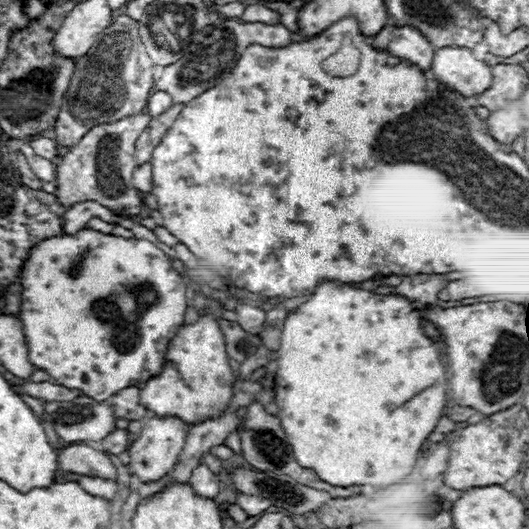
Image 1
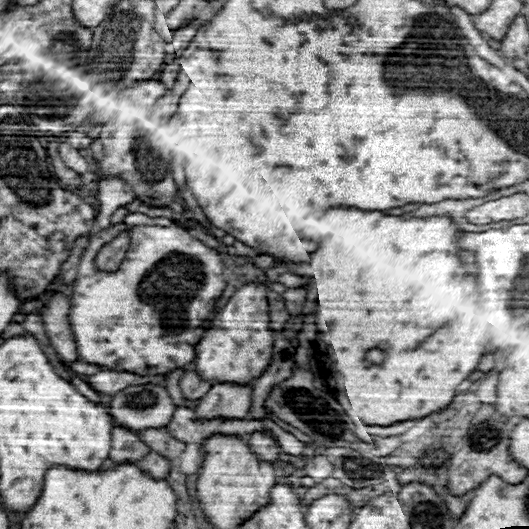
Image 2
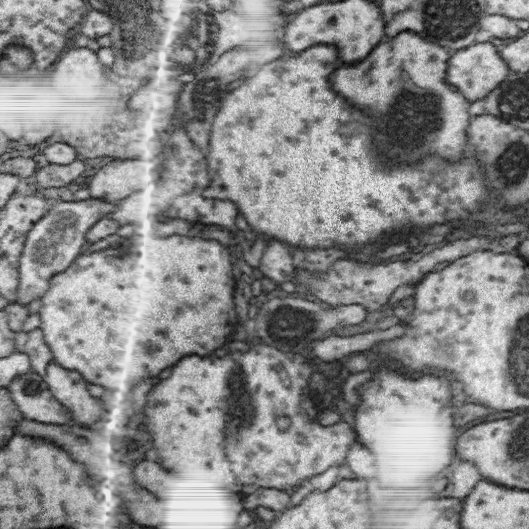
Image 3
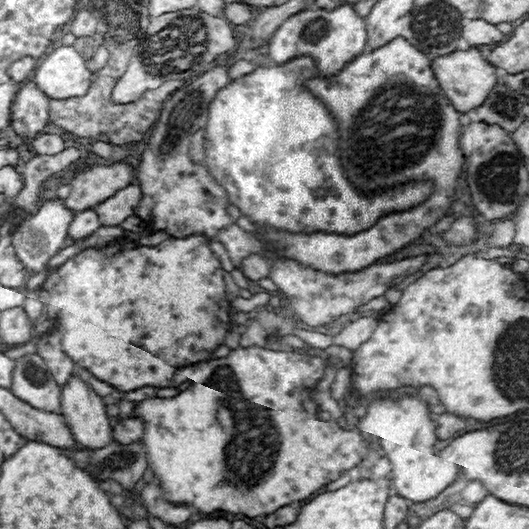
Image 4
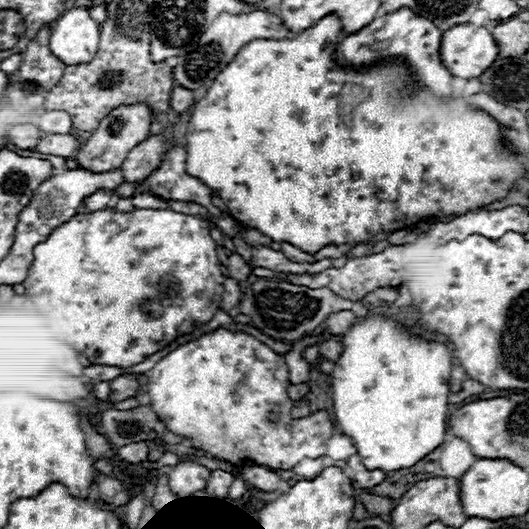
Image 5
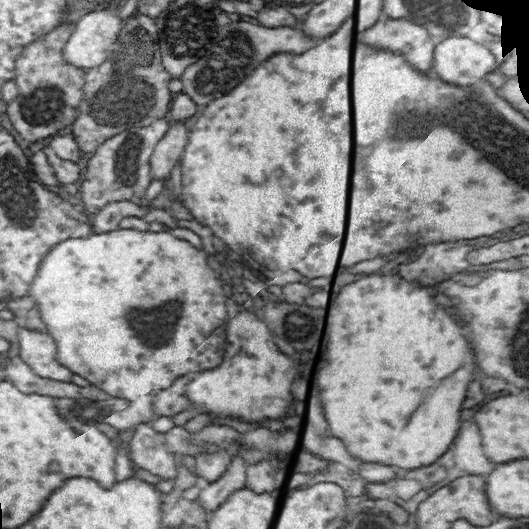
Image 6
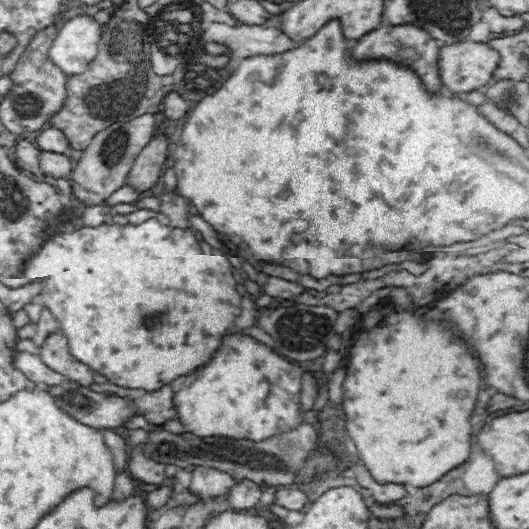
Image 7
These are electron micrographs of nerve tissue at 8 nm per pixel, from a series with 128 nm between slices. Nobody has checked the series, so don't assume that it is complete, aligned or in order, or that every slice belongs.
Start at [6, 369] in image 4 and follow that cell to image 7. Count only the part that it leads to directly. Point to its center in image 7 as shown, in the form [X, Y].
[32, 366]

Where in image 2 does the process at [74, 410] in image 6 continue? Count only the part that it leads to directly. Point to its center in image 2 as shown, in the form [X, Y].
[149, 406]

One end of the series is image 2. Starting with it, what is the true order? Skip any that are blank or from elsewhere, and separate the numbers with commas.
2, 1, 6, 7, 5, 3, 4

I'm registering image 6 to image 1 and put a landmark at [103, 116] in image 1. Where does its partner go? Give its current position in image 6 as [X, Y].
[124, 115]

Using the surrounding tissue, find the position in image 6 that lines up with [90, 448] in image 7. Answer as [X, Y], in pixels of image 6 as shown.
[95, 443]

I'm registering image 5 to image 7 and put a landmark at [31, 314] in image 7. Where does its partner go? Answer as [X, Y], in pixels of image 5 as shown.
[10, 292]

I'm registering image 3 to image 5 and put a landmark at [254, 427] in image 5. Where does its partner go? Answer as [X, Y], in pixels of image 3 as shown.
[264, 442]

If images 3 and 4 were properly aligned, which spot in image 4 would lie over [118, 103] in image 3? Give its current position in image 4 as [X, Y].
[107, 93]

